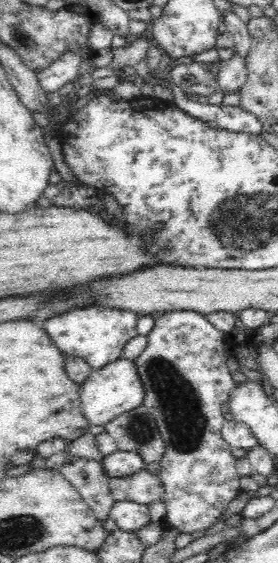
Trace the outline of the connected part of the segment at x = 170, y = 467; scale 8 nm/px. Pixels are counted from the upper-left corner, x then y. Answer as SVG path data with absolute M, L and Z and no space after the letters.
M172 310L155 316L154 326L147 335L147 347L134 359L145 388L143 403L156 421L165 443L159 474L165 492L167 520L171 527L183 534L211 527L219 520L227 504L241 492L242 477L236 470L236 458L222 437L224 423L229 417L221 412L221 407L231 399L237 385L227 366L230 348L229 334L211 325L202 313Z

